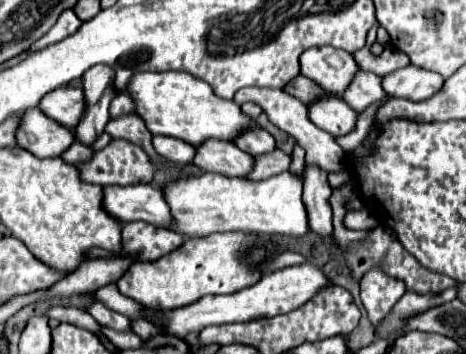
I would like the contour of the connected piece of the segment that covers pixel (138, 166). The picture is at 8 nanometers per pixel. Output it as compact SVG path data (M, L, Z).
M113 139L105 149L95 151L89 163L79 165L79 171L83 181L103 187L151 183L155 173L147 153L121 139Z

